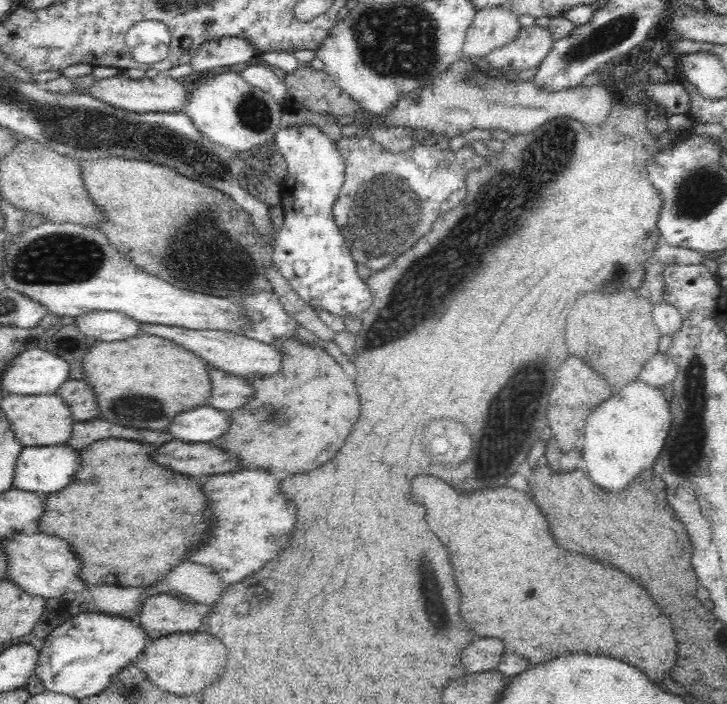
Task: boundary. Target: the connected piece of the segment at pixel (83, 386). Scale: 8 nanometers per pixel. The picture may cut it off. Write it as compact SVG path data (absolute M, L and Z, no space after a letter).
M68 380L61 384L55 392L64 398L64 402L70 406L76 420L90 420L86 416L92 416L92 412L96 410L96 400L94 400L94 394L86 382Z

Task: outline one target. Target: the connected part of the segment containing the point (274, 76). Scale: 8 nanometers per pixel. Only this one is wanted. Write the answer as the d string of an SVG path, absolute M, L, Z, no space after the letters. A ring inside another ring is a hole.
M249 65L240 72L242 79L250 85L266 91L281 106L287 97L283 75L269 66Z

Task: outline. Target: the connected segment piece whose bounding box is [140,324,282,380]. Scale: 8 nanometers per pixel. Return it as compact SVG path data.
M141 324L142 333L166 338L176 342L178 346L184 346L186 350L194 352L196 356L202 356L204 362L213 369L219 369L226 373L235 374L238 377L254 378L272 376L280 372L282 368L280 350L275 350L271 345L252 340L246 336L235 334L224 330L192 330L175 326L164 326L155 324Z

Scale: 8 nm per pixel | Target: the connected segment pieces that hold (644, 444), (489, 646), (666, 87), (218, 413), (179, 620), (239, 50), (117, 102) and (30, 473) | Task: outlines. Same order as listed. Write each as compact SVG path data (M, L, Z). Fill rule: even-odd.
M640 380L610 384L620 390L616 396L604 400L590 413L584 426L584 452L586 472L590 480L606 490L626 488L633 478L640 475L644 468L653 466L663 449L670 428L670 404L658 388L642 384ZM624 386L624 388L622 388Z
M482 637L476 642L469 639L460 652L461 663L467 673L496 670L504 651L505 646L498 638Z
M648 82L644 88L644 100L656 103L662 110L673 114L690 112L690 93L680 82L655 83Z
M202 406L178 414L167 431L176 440L199 443L216 441L228 427L228 412Z
M172 592L151 595L140 610L139 626L146 636L157 639L170 633L199 630L203 618L210 614L211 605L185 602L172 597Z
M220 37L203 42L189 60L193 72L204 72L218 66L234 66L252 61L259 55L257 48L240 37Z
M160 72L153 79L146 76L141 79L131 79L126 74L122 74L96 81L90 87L90 95L100 102L135 113L183 111L189 94L190 92L185 91L176 79L172 79L163 72Z
M56 445L42 446L42 448L30 446L30 448L21 450L18 455L14 465L13 487L30 493L50 494L50 492L58 492L72 482L78 468L80 468L80 458L70 446Z

